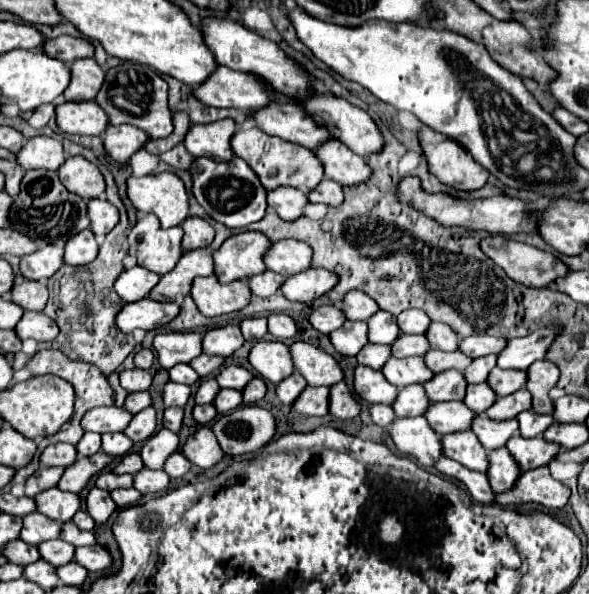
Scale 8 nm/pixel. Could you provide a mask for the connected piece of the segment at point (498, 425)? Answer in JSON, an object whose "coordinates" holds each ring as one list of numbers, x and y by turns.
{"coordinates":[[479,414,477,420,473,420,473,428,475,436,481,440,483,448,487,450,495,450,505,446,505,442,517,432,517,420,489,420,487,416]]}

